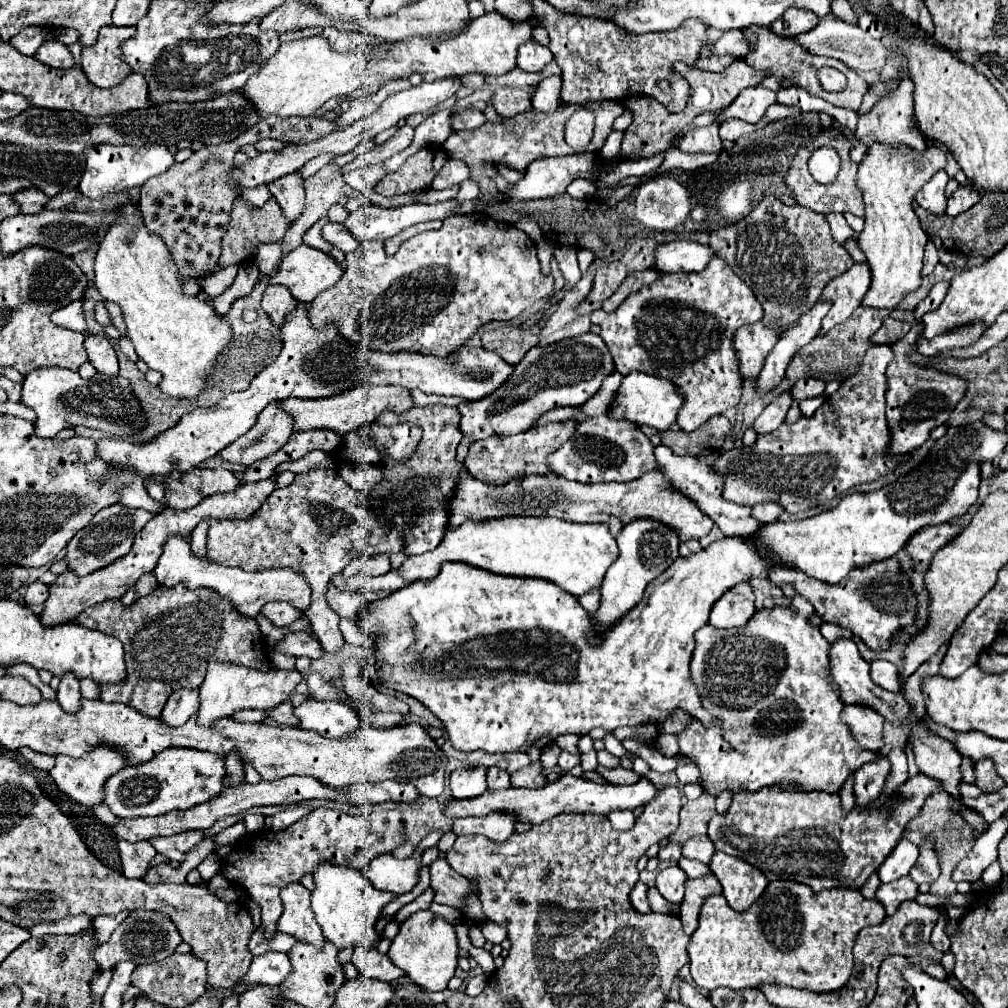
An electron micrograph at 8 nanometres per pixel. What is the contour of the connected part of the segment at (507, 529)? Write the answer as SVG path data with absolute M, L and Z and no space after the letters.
M508 516L508 518L494 518L494 520L486 520L486 522L468 522L462 524L460 528L446 532L446 536L442 538L442 544L438 544L438 548L434 548L432 552L426 552L422 556L408 556L406 562L398 568L398 570L390 570L384 576L376 576L376 578L368 578L368 576L352 576L350 580L346 580L342 574L334 576L332 582L336 584L336 588L340 590L348 590L348 592L358 592L362 588L366 590L398 590L404 588L406 584L412 584L416 580L430 580L438 574L438 568L442 562L466 562L466 564L476 564L482 566L490 572L496 574L506 574L506 576L530 576L530 578L544 578L550 580L554 584L558 584L562 590L580 596L586 592L592 592L596 588L600 588L606 570L616 562L618 558L618 546L614 536L608 532L608 524L574 524L574 522L566 522L566 520L558 520L558 518L522 518L522 516Z

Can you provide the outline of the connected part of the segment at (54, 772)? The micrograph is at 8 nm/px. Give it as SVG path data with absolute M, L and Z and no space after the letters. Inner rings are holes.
M102 744L102 746L92 748L82 758L56 756L56 766L50 770L50 776L54 778L56 786L66 796L70 796L72 800L76 800L78 804L98 806L98 804L102 804L102 782L106 782L106 778L110 778L114 772L122 770L124 766L126 766L126 756L122 752L118 752L116 748L110 748L110 746Z

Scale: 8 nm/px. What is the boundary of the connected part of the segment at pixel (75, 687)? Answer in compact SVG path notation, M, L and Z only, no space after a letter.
M66 676L66 680L60 680L58 688L58 704L62 706L64 712L78 712L82 708L80 704L82 694L80 694L80 682L74 676Z

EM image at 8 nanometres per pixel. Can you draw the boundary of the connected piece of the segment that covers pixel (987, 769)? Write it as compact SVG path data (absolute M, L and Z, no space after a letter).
M984 758L976 764L976 786L984 792L996 792L1004 788L1004 780L998 776L994 762L990 758Z

